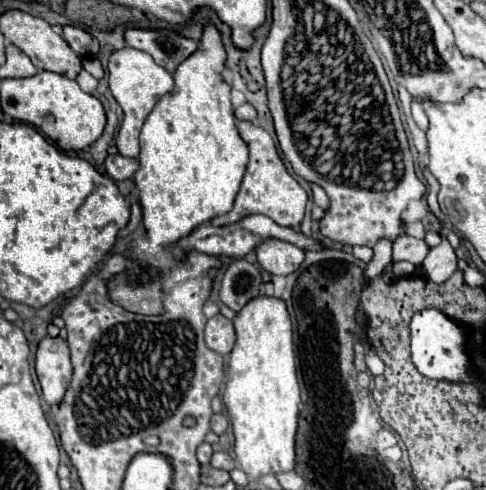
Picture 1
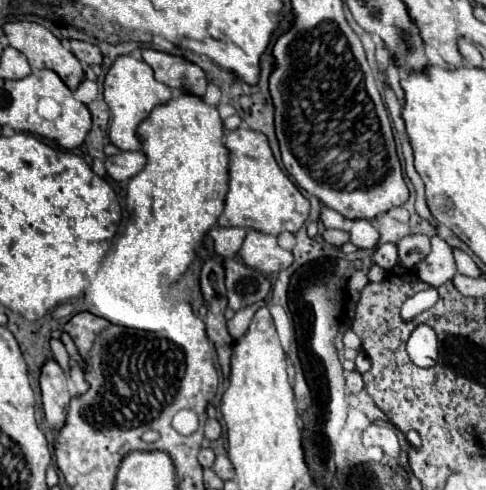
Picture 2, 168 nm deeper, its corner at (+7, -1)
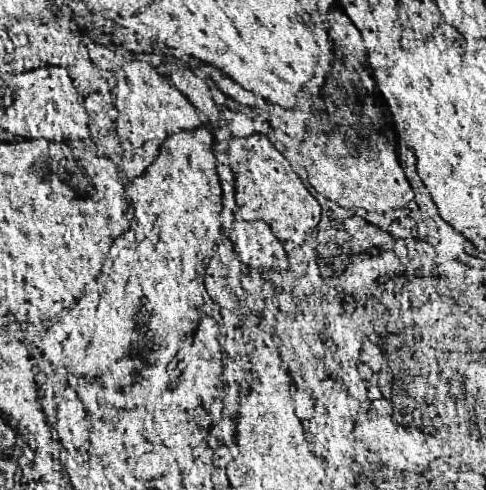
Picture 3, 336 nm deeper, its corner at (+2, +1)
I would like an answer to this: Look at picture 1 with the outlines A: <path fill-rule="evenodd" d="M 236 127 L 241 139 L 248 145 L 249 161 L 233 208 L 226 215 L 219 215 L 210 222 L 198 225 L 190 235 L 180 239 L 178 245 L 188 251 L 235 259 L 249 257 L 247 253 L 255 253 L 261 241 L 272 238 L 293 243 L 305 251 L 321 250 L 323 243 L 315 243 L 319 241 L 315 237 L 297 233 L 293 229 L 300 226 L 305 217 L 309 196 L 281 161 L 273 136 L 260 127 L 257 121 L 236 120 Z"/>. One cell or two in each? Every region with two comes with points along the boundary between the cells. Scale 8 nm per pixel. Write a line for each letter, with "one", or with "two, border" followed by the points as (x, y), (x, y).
A: two, border (209, 222), (221, 226), (248, 214), (258, 213), (272, 218), (281, 226), (292, 228)

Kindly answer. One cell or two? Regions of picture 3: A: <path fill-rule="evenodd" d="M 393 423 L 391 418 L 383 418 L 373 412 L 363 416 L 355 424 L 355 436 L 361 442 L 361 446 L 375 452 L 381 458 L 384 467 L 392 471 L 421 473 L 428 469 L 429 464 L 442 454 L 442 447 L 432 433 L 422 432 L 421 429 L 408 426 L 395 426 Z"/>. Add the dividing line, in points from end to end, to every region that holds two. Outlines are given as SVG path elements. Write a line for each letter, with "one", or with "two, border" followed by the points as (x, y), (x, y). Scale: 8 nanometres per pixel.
A: one

